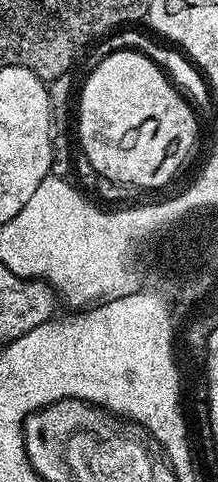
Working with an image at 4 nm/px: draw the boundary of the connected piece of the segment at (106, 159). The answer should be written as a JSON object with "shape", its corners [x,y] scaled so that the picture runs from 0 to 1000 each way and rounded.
{"shape":[[[541,104],[450,122],[376,178],[362,303],[404,340],[463,367],[564,386],[661,386],[693,394],[706,386],[757,384],[835,349],[858,317],[894,303],[899,230],[716,129],[624,104]]]}

